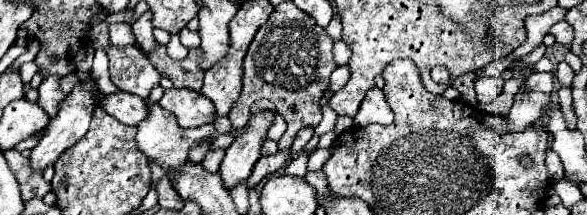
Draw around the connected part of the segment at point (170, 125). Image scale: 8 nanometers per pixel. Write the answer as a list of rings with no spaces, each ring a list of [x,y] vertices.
[[[149,103],[151,111],[149,111],[149,117],[145,121],[141,121],[137,125],[137,145],[139,149],[151,159],[155,161],[161,169],[171,171],[171,167],[179,169],[179,165],[183,165],[183,161],[187,161],[187,153],[189,153],[189,147],[203,139],[203,137],[215,137],[215,127],[213,125],[201,125],[199,129],[183,129],[177,125],[175,117],[171,117],[171,113],[167,113],[163,107],[155,105],[155,103]]]

